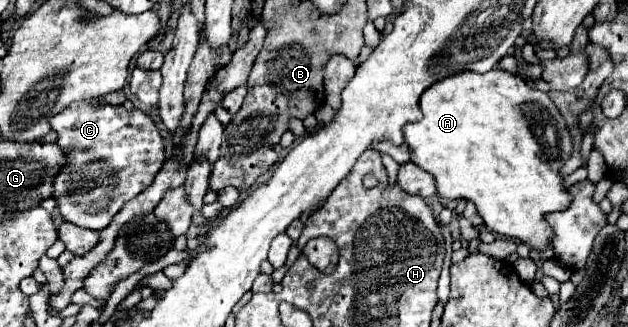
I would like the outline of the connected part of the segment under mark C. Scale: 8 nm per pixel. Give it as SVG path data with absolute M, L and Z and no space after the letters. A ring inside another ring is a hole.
M89 99L53 115L49 123L59 133L57 145L69 159L65 169L55 177L55 197L59 199L67 195L65 221L71 221L85 229L103 229L109 225L113 215L127 201L131 201L137 193L153 183L157 171L165 161L165 145L159 129L155 127L153 119L139 109L127 111L123 105L97 105L97 99Z

